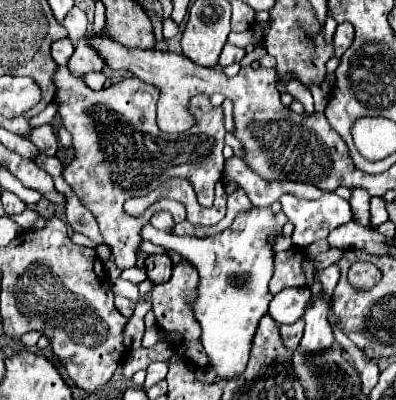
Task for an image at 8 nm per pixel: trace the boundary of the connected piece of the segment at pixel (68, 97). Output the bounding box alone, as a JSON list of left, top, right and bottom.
[54,66,226,270]

